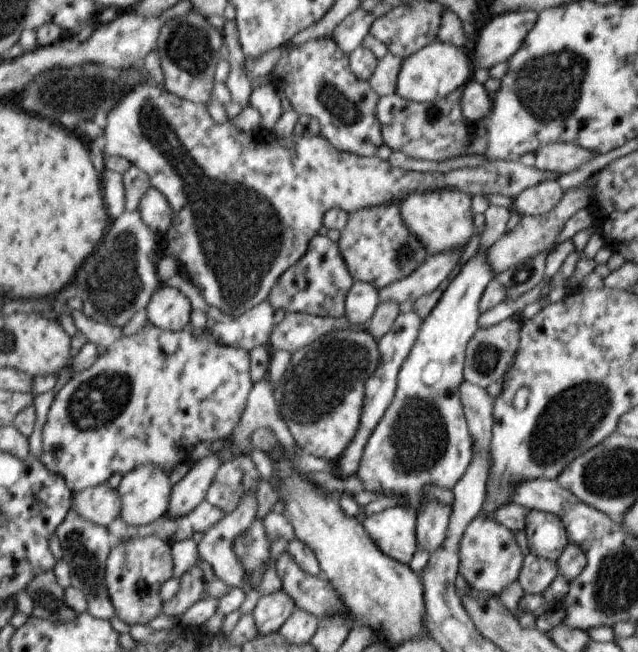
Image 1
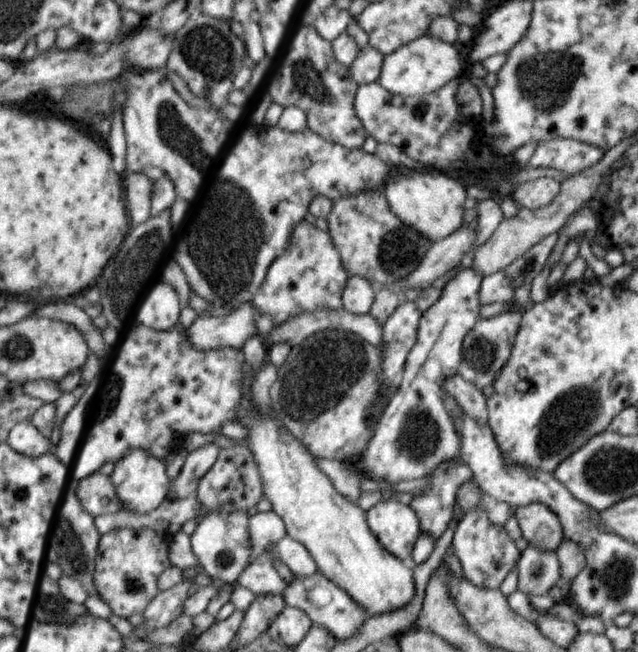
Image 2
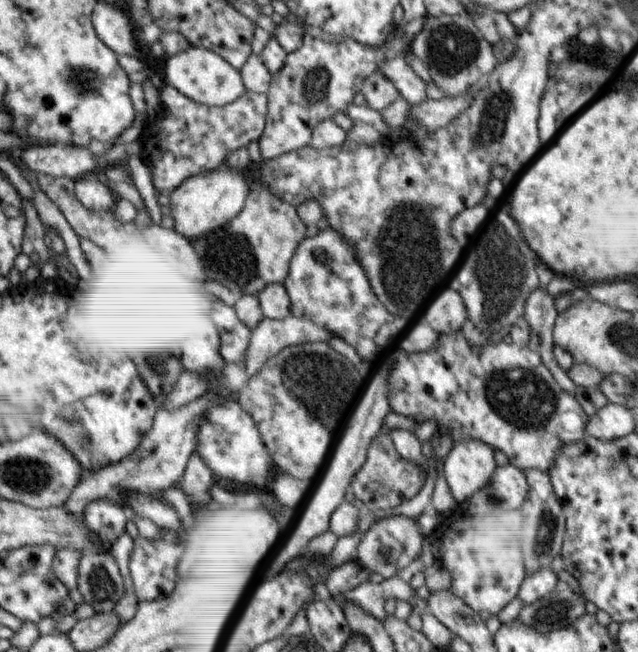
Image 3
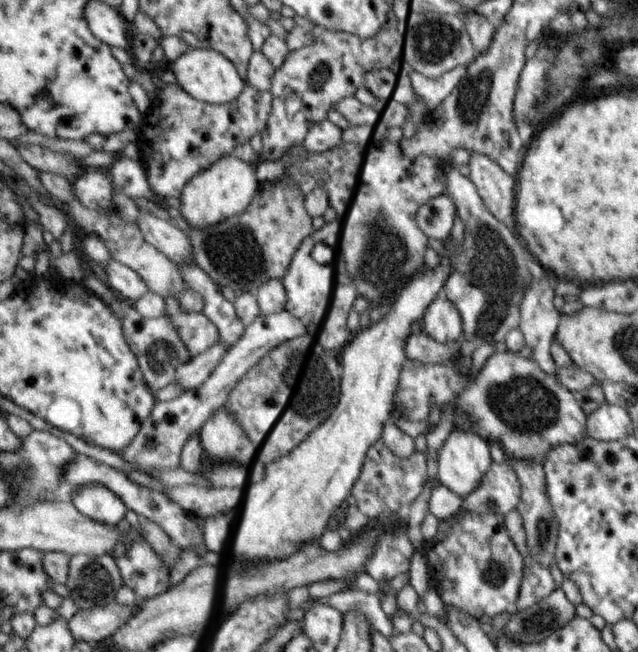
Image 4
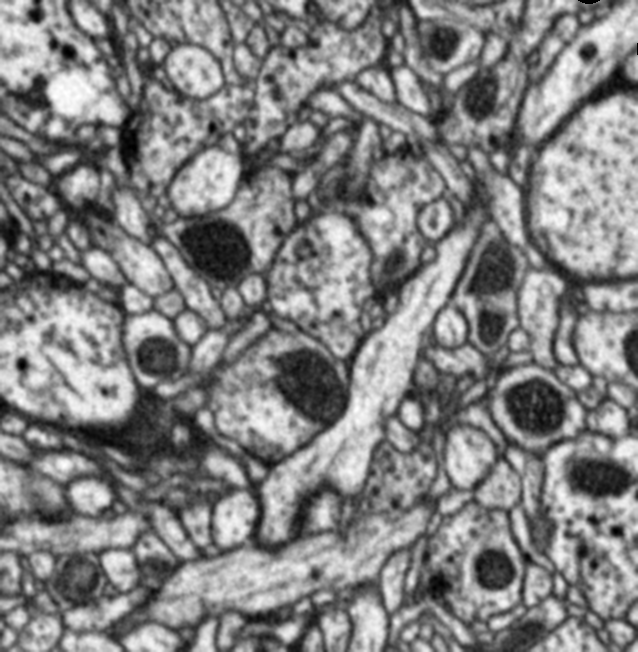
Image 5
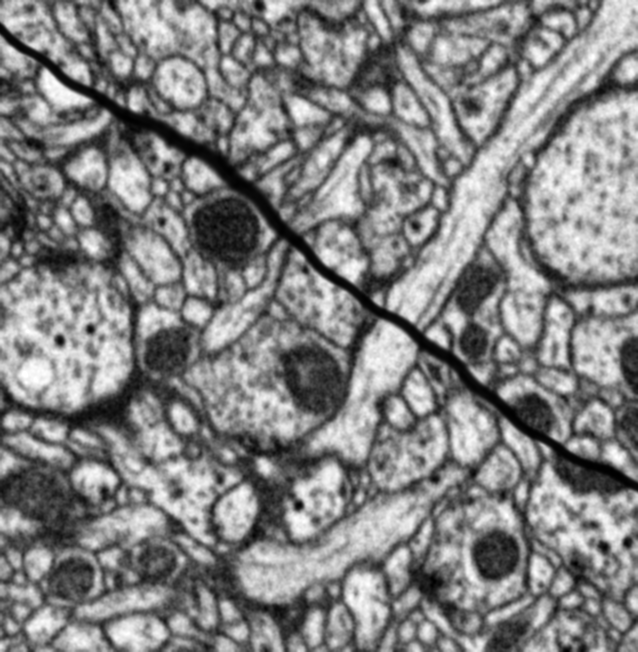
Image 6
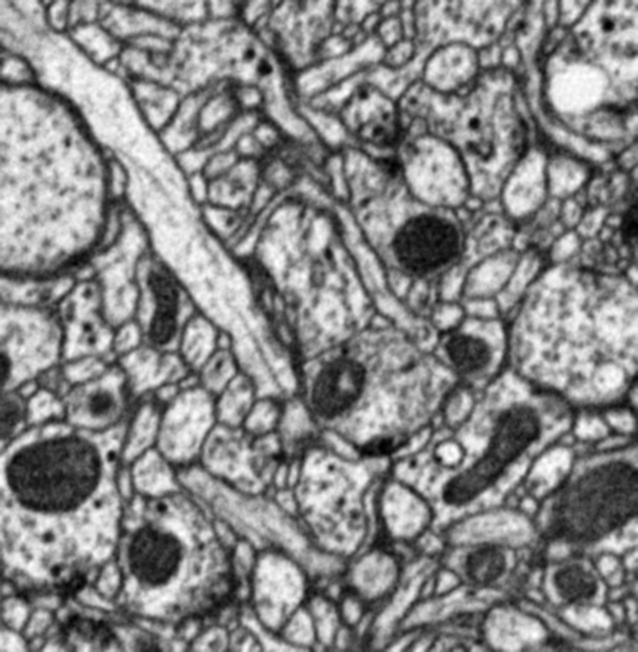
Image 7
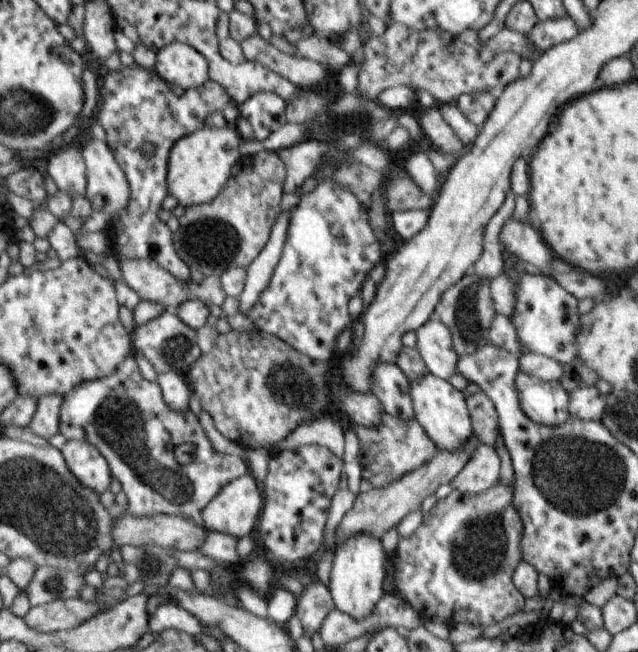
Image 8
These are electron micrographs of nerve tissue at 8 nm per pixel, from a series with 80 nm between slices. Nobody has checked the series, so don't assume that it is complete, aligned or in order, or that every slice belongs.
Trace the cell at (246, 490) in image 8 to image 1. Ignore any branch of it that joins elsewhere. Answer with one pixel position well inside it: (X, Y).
(392, 532)

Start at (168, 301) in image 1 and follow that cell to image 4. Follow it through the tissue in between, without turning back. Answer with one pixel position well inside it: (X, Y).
(442, 321)

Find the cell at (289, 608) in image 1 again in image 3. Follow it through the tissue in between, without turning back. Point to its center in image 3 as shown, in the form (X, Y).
(362, 623)

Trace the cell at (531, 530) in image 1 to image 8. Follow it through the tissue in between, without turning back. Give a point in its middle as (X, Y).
(86, 461)

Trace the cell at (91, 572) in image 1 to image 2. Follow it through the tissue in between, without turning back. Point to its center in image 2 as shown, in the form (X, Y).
(71, 532)

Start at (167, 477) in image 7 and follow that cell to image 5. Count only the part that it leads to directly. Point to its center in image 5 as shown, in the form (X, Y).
(501, 489)

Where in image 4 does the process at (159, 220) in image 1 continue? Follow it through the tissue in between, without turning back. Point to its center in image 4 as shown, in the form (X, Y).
(436, 218)

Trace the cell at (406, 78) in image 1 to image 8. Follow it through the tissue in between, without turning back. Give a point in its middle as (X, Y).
(179, 63)

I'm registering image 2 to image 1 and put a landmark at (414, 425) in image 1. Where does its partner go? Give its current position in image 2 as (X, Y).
(411, 424)

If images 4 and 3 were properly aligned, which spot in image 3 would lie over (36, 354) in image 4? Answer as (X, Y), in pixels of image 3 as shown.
(32, 355)

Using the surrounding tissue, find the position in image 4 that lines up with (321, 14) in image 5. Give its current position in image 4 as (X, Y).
(331, 17)

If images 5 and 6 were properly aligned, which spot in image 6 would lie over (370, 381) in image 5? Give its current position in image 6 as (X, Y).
(380, 368)

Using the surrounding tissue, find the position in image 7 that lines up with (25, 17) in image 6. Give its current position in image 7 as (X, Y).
(605, 8)

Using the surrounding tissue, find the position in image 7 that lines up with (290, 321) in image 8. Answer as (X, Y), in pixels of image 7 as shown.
(347, 321)

